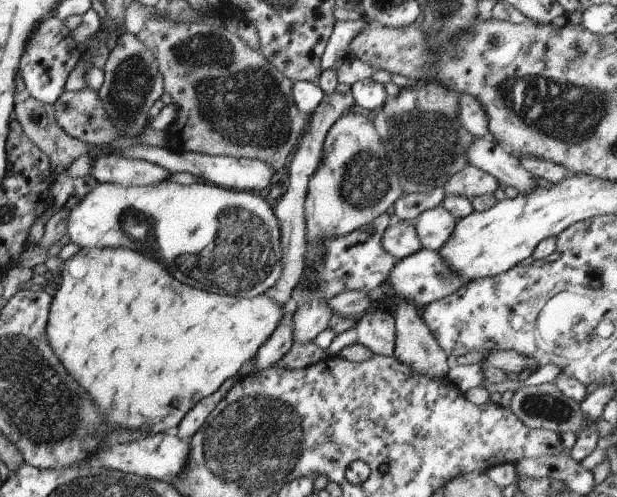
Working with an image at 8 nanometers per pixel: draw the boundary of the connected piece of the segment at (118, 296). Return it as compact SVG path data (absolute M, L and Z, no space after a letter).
M125 247L79 249L61 263L59 270L59 286L51 292L51 302L45 325L46 339L50 349L56 353L56 357L66 367L66 371L78 381L78 385L98 405L98 409L102 411L102 415L106 417L108 423L116 423L117 428L145 432L145 436L165 433L167 429L177 427L182 417L197 401L214 393L228 377L238 375L238 369L246 361L253 359L260 345L276 329L276 325L280 323L285 311L283 307L280 307L278 303L274 303L272 299L268 299L264 294L251 298L232 297L218 293L210 294L207 291L200 291L200 289L182 285L182 283L174 281L174 277L170 277L160 263L140 255L138 251L132 251L132 249L126 249Z

